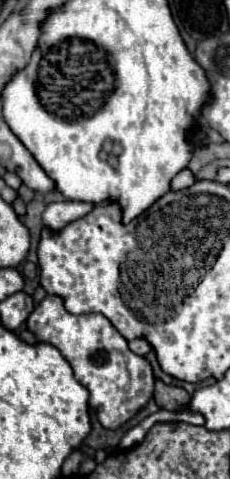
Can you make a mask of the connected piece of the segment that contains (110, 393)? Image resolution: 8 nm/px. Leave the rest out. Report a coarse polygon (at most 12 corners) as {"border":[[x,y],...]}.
{"border":[[55,295],[29,315],[89,389],[107,429],[153,397],[145,357],[99,313]]}

